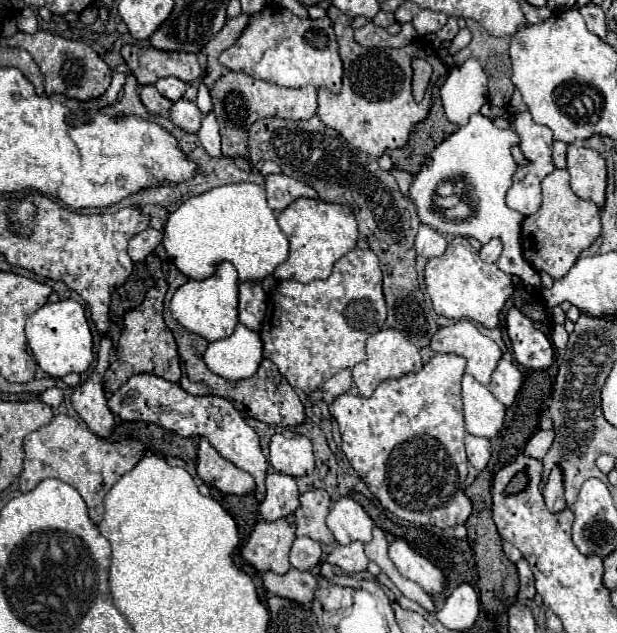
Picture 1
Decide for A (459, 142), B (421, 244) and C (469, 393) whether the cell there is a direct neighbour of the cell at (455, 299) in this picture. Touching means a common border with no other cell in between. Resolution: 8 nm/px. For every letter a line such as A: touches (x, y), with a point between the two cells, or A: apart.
A: touches (503, 271)
B: touches (442, 254)
C: apart

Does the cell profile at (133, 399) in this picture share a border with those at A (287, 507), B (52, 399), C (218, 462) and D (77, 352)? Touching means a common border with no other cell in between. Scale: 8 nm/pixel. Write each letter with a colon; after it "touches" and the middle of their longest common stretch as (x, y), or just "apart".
A: touches (265, 488)
B: apart
C: touches (232, 462)
D: apart

